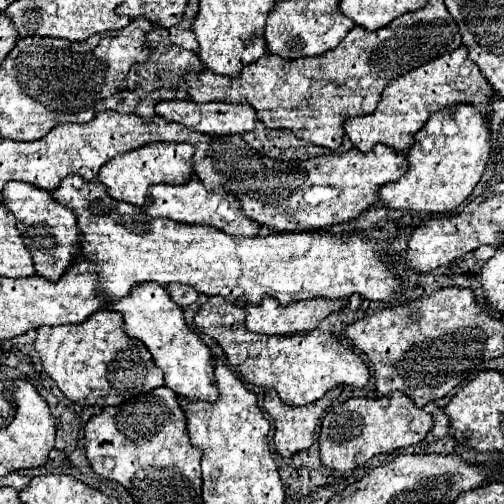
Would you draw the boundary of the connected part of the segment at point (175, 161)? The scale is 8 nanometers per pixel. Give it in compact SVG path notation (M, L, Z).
M148 144L140 150L134 150L130 154L116 156L108 164L104 164L98 172L98 180L106 186L106 192L120 200L120 202L130 202L134 206L146 206L150 202L148 188L154 184L186 184L192 176L192 158L194 148L190 144Z

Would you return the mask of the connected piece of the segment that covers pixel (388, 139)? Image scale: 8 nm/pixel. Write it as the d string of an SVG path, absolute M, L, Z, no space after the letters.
M464 46L392 80L388 88L384 90L378 108L374 114L350 118L344 122L344 130L350 138L350 142L362 150L368 152L376 144L392 146L396 152L404 152L414 144L414 134L428 122L432 112L448 110L454 112L460 104L470 104L482 114L492 112L492 96L494 90L480 72L480 68L468 58L468 50Z

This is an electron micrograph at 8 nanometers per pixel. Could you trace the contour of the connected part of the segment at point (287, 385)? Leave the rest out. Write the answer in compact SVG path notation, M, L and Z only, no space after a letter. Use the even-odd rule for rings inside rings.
M222 296L208 298L198 310L194 324L198 332L212 336L224 350L228 364L250 384L274 388L278 396L292 406L304 406L320 400L334 386L364 388L370 380L368 364L354 352L346 338L334 338L332 332L308 332L294 336L262 336L250 332L244 324L246 310Z

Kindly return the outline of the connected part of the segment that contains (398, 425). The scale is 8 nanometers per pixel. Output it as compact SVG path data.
M400 392L382 398L348 398L344 404L330 410L322 420L318 436L320 460L324 466L340 472L354 470L376 454L422 442L432 426L432 416Z

